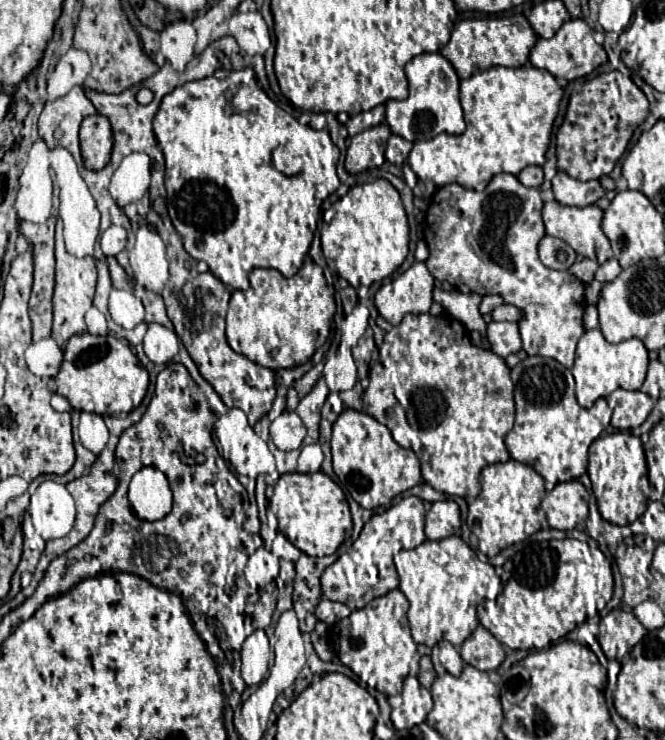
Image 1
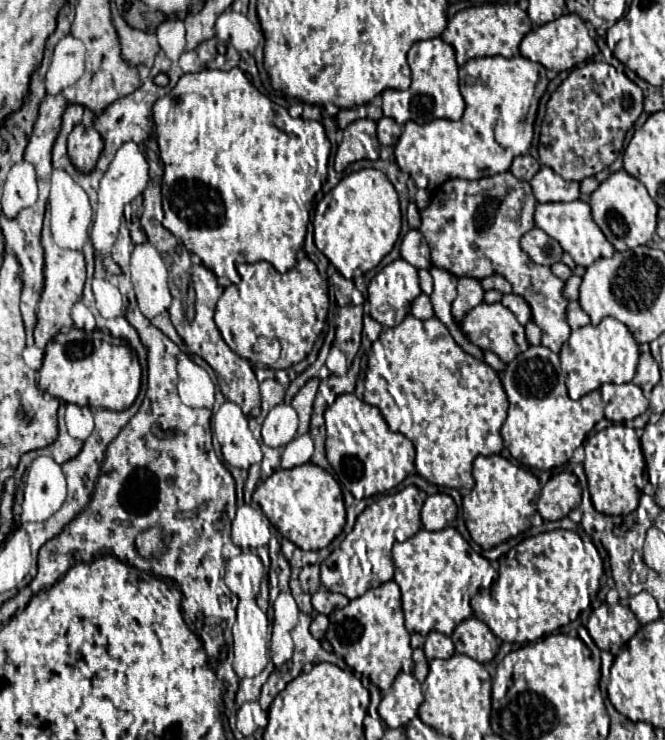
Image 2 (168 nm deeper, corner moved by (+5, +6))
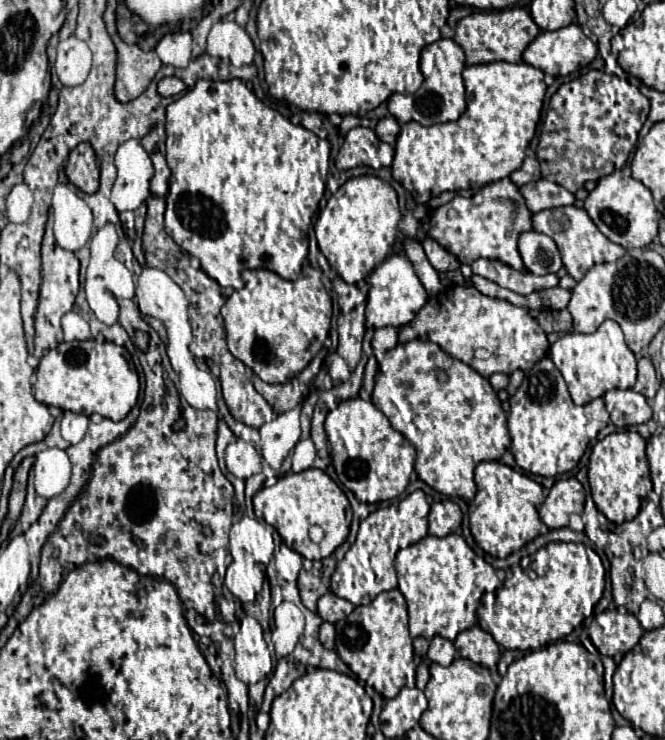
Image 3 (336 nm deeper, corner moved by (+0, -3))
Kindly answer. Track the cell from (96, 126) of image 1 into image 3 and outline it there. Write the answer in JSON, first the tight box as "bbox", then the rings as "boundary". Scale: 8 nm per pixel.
{"bbox":[66,142,100,194],"boundary":[[[82,142],[74,150],[70,150],[68,164],[66,164],[66,176],[70,184],[80,188],[86,194],[94,194],[98,190],[98,178],[100,168],[96,162],[96,154],[90,144]]]}

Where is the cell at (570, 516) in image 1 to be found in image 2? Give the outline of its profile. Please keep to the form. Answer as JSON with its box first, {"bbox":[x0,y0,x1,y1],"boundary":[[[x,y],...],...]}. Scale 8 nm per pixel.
{"bbox":[537,473,581,521],"boundary":[[[555,473],[541,491],[537,501],[539,513],[545,521],[557,521],[569,515],[571,509],[577,509],[581,501],[581,487],[573,473]]]}

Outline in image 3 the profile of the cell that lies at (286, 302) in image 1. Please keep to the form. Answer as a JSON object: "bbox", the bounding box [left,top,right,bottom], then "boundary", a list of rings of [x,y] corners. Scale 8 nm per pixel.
{"bbox":[222,264,332,384],"boundary":[[[306,264],[298,280],[290,282],[280,278],[270,270],[244,270],[242,278],[246,288],[236,290],[226,304],[222,306],[222,316],[226,322],[226,340],[228,350],[242,360],[248,368],[254,370],[268,384],[284,384],[290,382],[296,374],[300,374],[310,360],[323,348],[324,341],[330,331],[330,316],[332,316],[332,300],[322,284],[322,272]]]}

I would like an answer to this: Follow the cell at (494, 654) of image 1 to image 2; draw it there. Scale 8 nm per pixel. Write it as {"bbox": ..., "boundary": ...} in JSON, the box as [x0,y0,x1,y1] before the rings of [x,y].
{"bbox":[451,617,499,663],"boundary":[[[469,617],[463,623],[459,623],[451,639],[453,639],[457,653],[469,655],[471,659],[479,663],[491,661],[499,651],[497,637],[491,633],[491,629],[483,621],[475,617]]]}

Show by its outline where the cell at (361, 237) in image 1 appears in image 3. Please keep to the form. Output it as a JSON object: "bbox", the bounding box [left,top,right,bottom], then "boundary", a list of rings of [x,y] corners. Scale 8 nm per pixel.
{"bbox":[314,176,402,284],"boundary":[[[358,176],[342,184],[329,199],[314,222],[318,248],[344,282],[356,284],[390,254],[396,242],[396,226],[402,218],[398,198],[394,188],[378,176]]]}

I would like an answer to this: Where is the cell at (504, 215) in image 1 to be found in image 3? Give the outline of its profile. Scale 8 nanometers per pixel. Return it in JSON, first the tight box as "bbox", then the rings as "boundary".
{"bbox":[430,178,532,270],"boundary":[[[502,178],[500,182],[484,186],[470,198],[456,194],[450,202],[434,208],[430,212],[430,236],[450,250],[460,264],[472,264],[478,258],[488,258],[506,262],[516,270],[524,270],[516,244],[520,232],[532,230],[532,216],[514,216],[514,210],[524,210],[524,206],[520,188],[512,184],[510,178]]]}

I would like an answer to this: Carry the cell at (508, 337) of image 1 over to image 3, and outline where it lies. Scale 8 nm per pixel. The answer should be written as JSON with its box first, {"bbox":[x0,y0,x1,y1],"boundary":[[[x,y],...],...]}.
{"bbox":[398,286,550,378],"boundary":[[[446,286],[442,294],[430,296],[416,312],[416,318],[398,328],[398,344],[416,338],[436,342],[448,356],[472,366],[484,378],[496,372],[510,376],[514,370],[532,368],[540,358],[548,356],[550,348],[546,332],[530,316],[528,308],[484,296],[474,286]]]}

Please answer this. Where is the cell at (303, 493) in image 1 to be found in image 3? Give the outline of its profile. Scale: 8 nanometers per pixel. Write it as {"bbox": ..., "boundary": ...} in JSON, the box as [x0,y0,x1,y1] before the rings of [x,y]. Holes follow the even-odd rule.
{"bbox":[253,468,353,560],"boundary":[[[308,468],[298,474],[280,476],[274,486],[262,487],[253,498],[254,513],[262,512],[262,519],[278,530],[284,544],[304,558],[322,560],[330,556],[348,536],[348,528],[353,518],[353,511],[348,498],[340,486],[322,470]],[[310,526],[320,526],[324,530],[322,542],[314,544],[308,536]]]}

